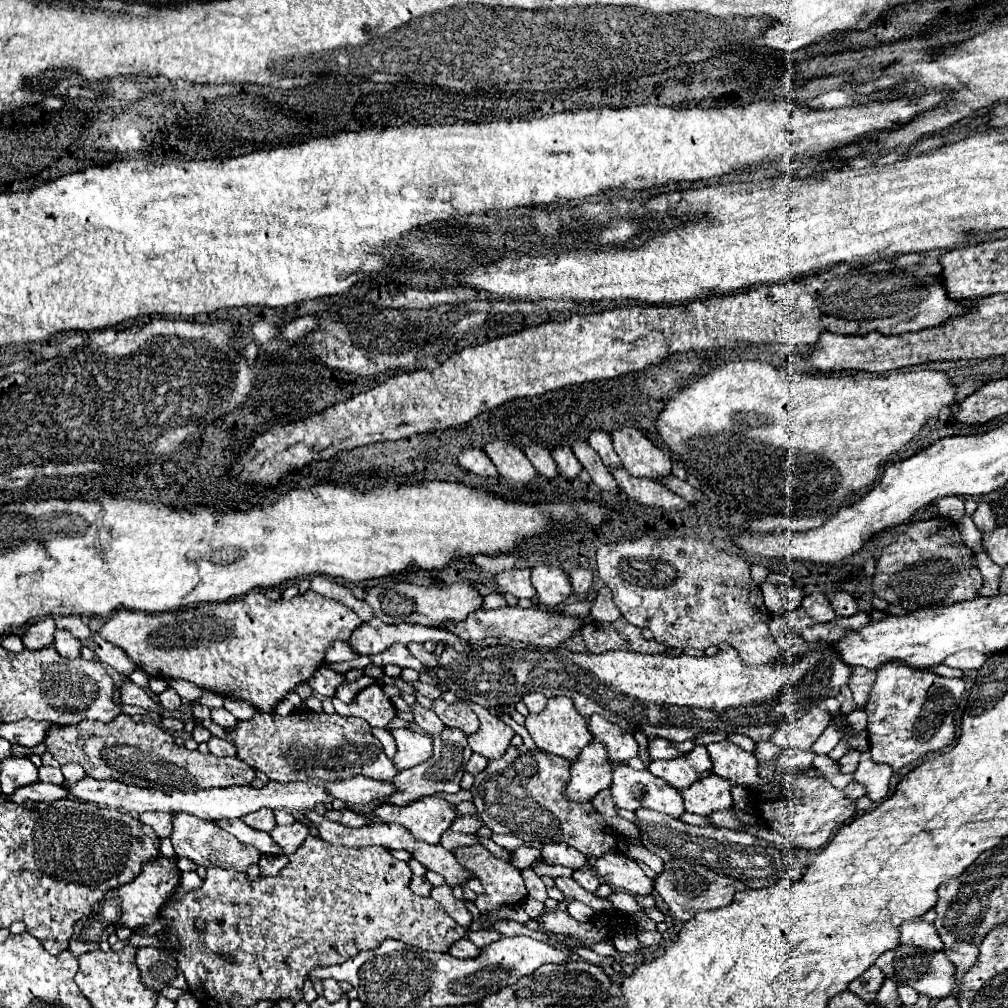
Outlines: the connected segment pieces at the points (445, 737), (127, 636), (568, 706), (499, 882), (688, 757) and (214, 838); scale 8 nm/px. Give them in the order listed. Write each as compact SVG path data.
M444 728L438 736L434 736L434 754L426 762L422 762L422 764L418 764L414 768L398 772L392 778L392 784L394 784L396 792L392 796L384 798L382 802L394 804L394 806L404 806L404 804L410 804L414 800L434 796L438 792L446 792L446 794L460 792L464 766L466 766L470 756L472 756L472 750L468 748L466 734L462 730L456 730L456 728Z
M260 590L248 596L220 602L188 606L178 612L146 614L134 610L116 610L112 618L100 628L100 636L122 648L130 660L152 678L180 678L218 692L228 698L246 700L260 712L274 712L274 706L286 698L298 684L306 682L318 664L324 662L326 648L334 640L348 640L362 620L344 604L314 594L312 590L292 600L268 600Z
M550 698L548 706L540 712L540 714L530 714L526 718L526 730L530 732L534 744L538 746L538 750L544 750L548 754L556 754L562 756L570 762L576 760L576 756L582 752L584 746L590 744L592 734L584 722L584 718L576 712L572 700L568 698Z
M480 844L460 846L460 848L454 848L452 854L456 856L456 860L458 860L462 866L470 868L470 870L480 878L480 882L484 884L484 894L478 895L474 901L475 906L482 914L488 913L490 910L498 910L498 908L502 908L502 906L522 904L524 898L528 896L526 886L524 886L524 878L522 878L520 870L514 868L510 862L496 858L496 856L490 854L484 846L480 846Z
M703 745L678 758L678 760L653 760L648 770L655 776L665 780L676 790L688 788L692 782L702 780L712 770L712 760Z
M184 812L174 814L174 830L170 834L170 840L172 840L176 856L190 858L192 862L196 862L198 866L204 866L204 868L220 866L220 868L236 868L236 870L244 872L250 864L260 860L260 852L256 848L238 842L228 832L220 830L214 822L200 820L198 816L190 816Z

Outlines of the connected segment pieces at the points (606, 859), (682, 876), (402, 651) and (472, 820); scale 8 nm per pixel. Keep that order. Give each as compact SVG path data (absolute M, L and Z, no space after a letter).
M604 854L600 858L588 856L588 862L590 868L594 868L606 884L612 884L632 896L652 894L652 880L642 872L638 862L630 860L628 856L624 854Z
M668 860L664 862L664 870L662 874L656 876L654 880L654 890L664 898L664 902L668 904L670 912L686 922L690 920L698 910L716 910L716 908L724 908L728 904L732 904L732 898L738 890L746 890L746 884L740 880L732 880L728 876L720 876L700 864L684 864L684 860Z
M394 644L394 646L390 646L386 652L376 654L376 656L370 656L370 658L372 658L372 664L376 664L376 666L398 664L400 668L414 668L414 670L420 672L420 674L426 672L424 666L422 666L422 662L416 660L416 658L408 652L408 648L402 646L402 644Z
M460 816L460 818L450 826L450 830L462 832L462 834L476 834L480 828L482 828L480 816Z

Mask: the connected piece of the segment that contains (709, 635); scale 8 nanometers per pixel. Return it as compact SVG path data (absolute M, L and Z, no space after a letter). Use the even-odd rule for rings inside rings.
M642 536L618 544L606 544L596 552L598 576L612 590L612 600L626 620L638 628L654 632L654 640L666 648L698 648L728 644L742 658L744 666L768 664L778 656L778 646L768 632L770 612L764 608L759 585L750 580L750 564L740 554L732 554L694 538L650 538Z

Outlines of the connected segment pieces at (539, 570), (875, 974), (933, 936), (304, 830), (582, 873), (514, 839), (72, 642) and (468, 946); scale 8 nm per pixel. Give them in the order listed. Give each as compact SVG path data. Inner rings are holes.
M536 566L532 568L532 584L538 590L538 598L546 606L560 606L570 594L570 578L554 566Z
M870 966L862 976L858 976L856 980L850 982L848 990L856 992L864 1002L872 1002L876 998L876 994L878 994L882 982L884 982L884 974L880 972L880 968Z
M918 918L918 920L910 920L904 922L900 926L900 936L898 936L900 944L908 944L908 946L920 946L920 948L928 948L928 950L942 950L942 940L934 928L934 924L928 924L926 920Z
M294 822L294 824L290 824L290 826L280 826L280 824L278 824L278 828L272 830L270 836L272 836L272 840L274 840L280 848L284 848L284 854L290 856L290 852L306 840L306 836L308 836L308 826L302 824L302 822Z
M584 868L584 870L578 870L578 872L574 872L574 876L572 876L584 890L588 890L588 892L596 892L596 888L600 886L600 880L598 880L598 876L592 872L592 870L588 870L588 868Z
M492 834L492 840L494 840L498 846L506 848L506 850L516 850L516 848L524 846L524 842L522 842L518 836L510 836L510 834Z
M56 630L56 634L54 634L54 646L56 646L56 650L62 654L62 656L66 656L66 658L78 658L80 656L80 648L82 648L82 644L80 644L80 640L78 638L74 638L70 632L66 632L66 630Z
M462 938L462 940L452 944L448 954L454 958L476 958L476 956L480 956L480 948L474 946L468 938Z

